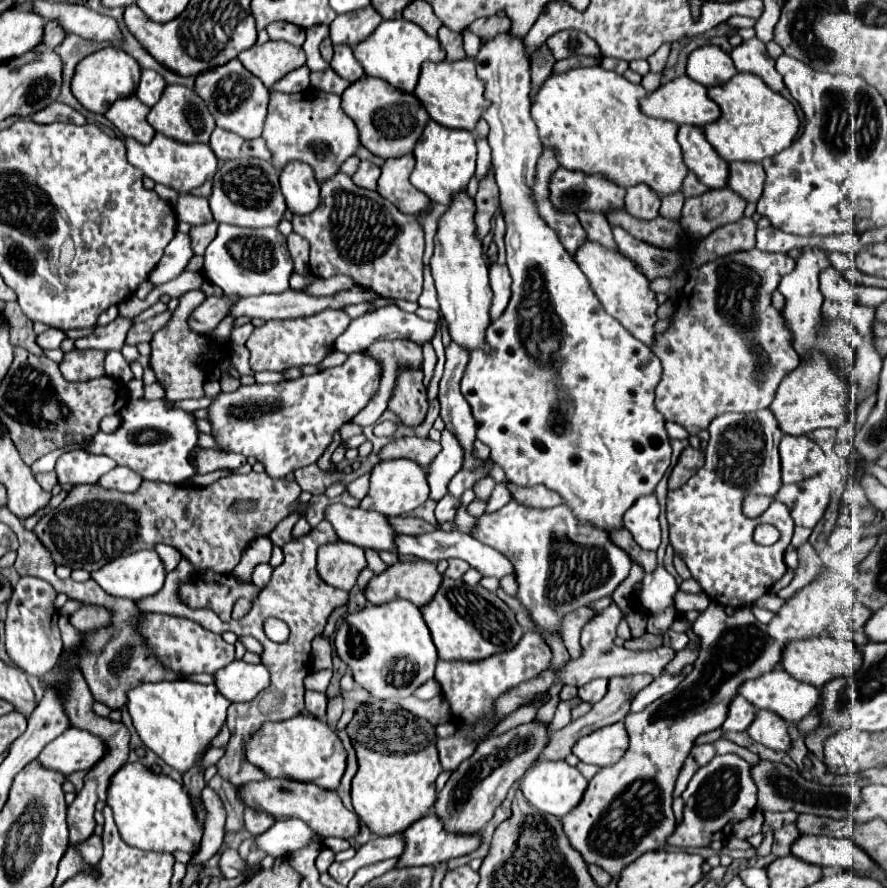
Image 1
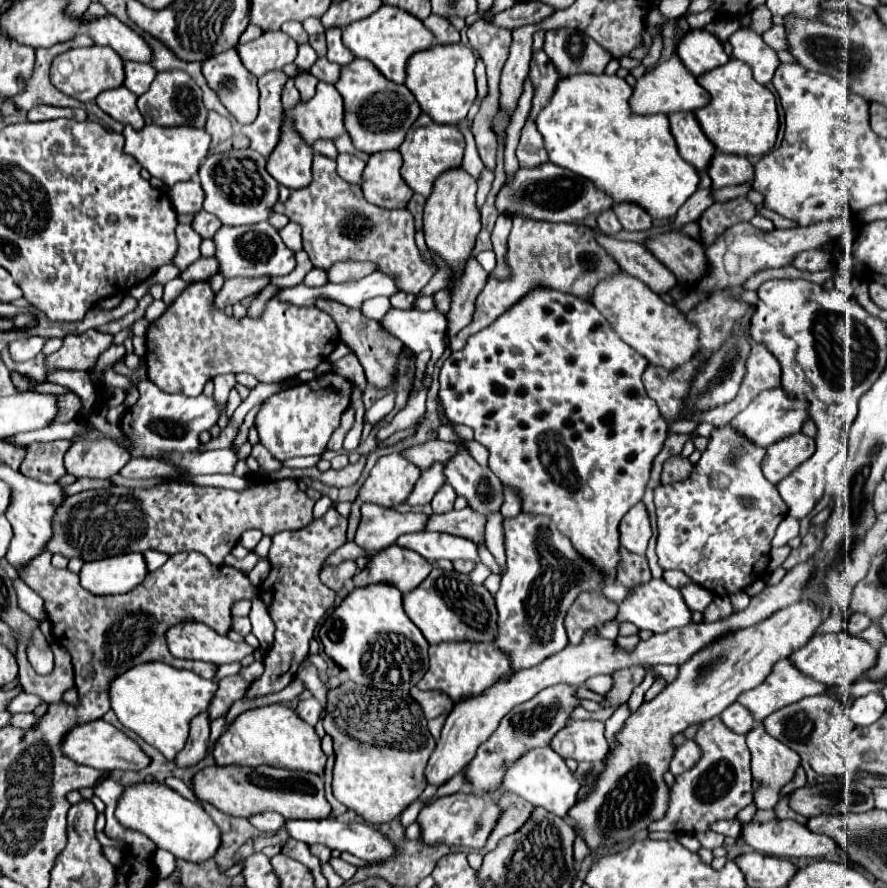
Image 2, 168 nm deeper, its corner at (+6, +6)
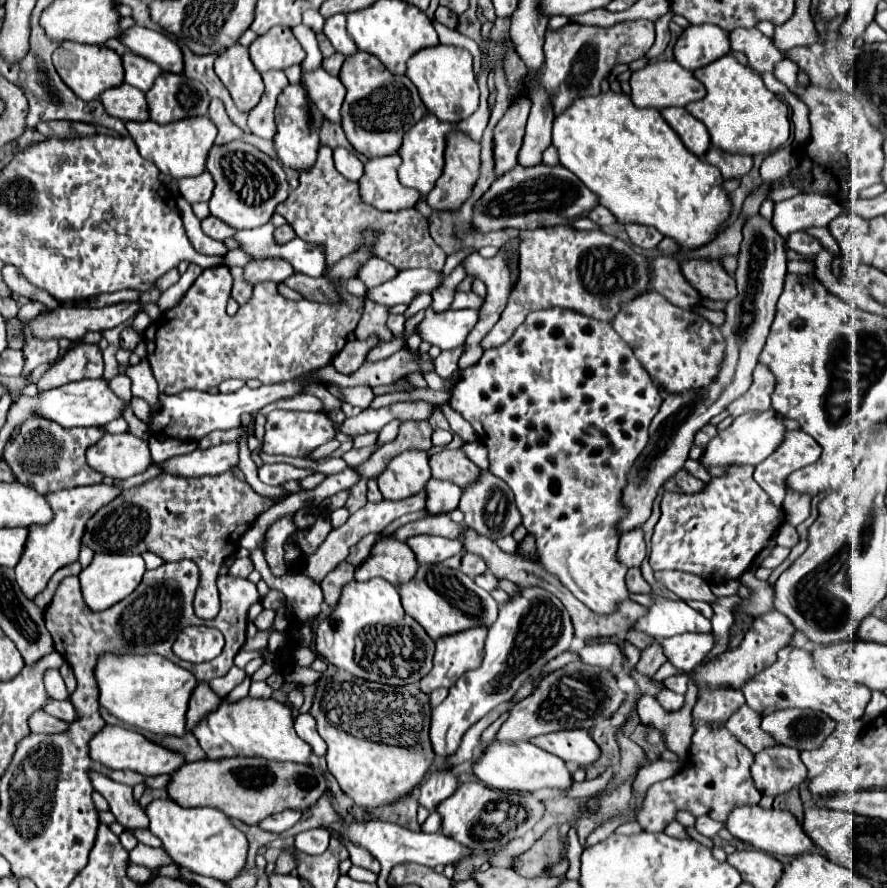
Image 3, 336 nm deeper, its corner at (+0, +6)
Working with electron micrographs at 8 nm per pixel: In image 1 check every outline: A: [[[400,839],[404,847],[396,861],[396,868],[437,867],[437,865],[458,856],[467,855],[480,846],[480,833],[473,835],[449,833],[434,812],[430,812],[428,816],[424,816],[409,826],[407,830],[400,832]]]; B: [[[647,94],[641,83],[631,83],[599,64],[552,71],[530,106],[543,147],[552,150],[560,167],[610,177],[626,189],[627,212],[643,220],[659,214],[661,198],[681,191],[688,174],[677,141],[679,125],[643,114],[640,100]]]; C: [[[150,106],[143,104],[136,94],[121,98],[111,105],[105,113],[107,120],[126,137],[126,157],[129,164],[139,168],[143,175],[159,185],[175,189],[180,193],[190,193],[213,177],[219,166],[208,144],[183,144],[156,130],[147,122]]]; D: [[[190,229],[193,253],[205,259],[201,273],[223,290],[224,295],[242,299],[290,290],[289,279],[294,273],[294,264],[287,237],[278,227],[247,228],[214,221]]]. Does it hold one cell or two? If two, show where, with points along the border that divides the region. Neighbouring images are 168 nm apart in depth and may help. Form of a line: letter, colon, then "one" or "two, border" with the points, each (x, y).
A: one
B: two, border (626, 189), (634, 183), (644, 182), (661, 197)
C: two, border (156, 133), (149, 142), (144, 144), (134, 137), (126, 138)
D: two, border (218, 223), (214, 237), (206, 247), (204, 255)

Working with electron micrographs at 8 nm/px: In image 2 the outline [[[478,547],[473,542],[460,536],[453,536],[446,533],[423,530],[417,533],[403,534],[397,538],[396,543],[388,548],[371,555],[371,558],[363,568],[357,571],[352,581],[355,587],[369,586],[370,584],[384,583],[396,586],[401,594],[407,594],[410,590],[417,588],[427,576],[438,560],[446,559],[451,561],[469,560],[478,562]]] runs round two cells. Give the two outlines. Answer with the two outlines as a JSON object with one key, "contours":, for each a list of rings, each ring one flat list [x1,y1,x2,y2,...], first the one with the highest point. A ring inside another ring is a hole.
{"contours":[[[423,530,417,533,403,534,396,544,420,554,425,561,435,564,446,559,451,561,469,560,478,562,478,547,473,542,460,536]],[[394,543,371,555,367,566,357,571,352,581,355,587,390,584,404,595,417,588,429,576,432,568,434,564,425,561,417,552]]]}

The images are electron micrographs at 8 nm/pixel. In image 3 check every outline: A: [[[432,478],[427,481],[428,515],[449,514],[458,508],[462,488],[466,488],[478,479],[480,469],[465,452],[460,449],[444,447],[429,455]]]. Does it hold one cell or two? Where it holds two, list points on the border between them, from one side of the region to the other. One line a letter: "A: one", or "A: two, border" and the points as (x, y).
A: two, border (432, 477), (447, 479), (461, 488)

